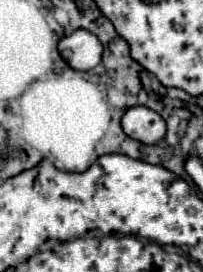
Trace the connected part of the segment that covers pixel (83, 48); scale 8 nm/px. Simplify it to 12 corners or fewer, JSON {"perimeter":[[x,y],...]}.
{"perimeter":[[91,31],[61,37],[59,53],[73,69],[91,71],[103,47]]}

